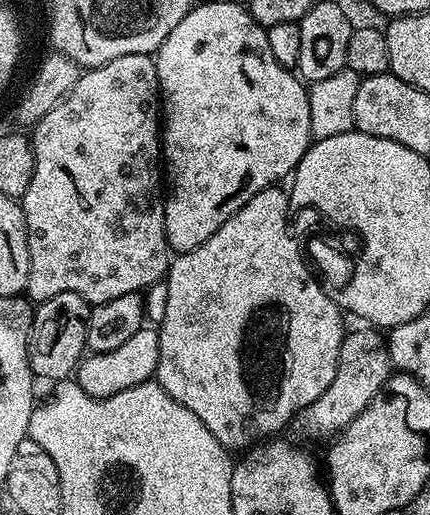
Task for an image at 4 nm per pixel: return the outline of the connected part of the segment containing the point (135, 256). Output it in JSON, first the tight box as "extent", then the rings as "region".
{"extent":[21,55,169,307],"region":[[[121,55],[121,59],[113,59],[96,69],[88,69],[80,76],[73,91],[45,119],[41,119],[30,130],[29,140],[33,147],[33,179],[29,179],[29,191],[21,199],[25,227],[29,239],[29,279],[25,290],[32,302],[38,303],[45,299],[53,299],[53,295],[61,295],[65,291],[73,291],[73,295],[81,295],[87,304],[94,307],[109,303],[109,299],[117,299],[120,295],[143,293],[150,285],[155,285],[167,276],[169,250],[165,235],[165,173],[161,168],[161,94],[157,67],[154,56]]]}

